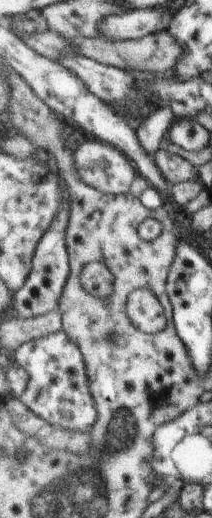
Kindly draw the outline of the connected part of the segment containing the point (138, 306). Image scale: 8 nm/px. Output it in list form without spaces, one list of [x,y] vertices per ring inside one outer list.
[[[141,288],[130,295],[128,314],[134,330],[156,334],[163,331],[169,322],[161,300],[152,291]]]

